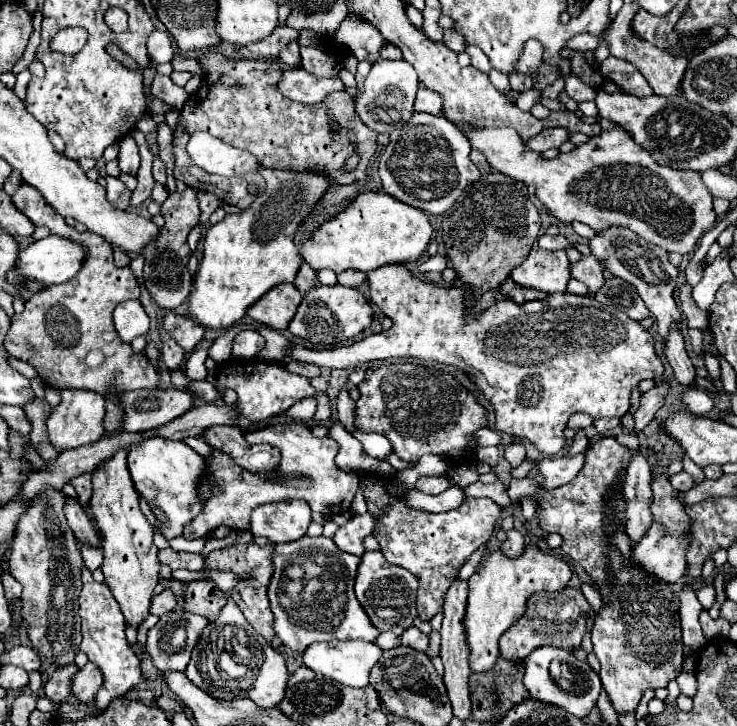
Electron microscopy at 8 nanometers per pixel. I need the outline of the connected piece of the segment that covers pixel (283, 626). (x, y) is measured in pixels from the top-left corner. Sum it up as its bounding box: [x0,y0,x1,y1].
[268,535,380,653]

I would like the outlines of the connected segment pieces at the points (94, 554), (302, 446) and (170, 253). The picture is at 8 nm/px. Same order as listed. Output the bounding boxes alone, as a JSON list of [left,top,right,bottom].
[[78,545,102,571],[184,423,360,539],[144,187,200,311]]

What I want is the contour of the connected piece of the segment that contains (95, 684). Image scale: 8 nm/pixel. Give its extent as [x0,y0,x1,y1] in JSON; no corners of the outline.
[72,663,102,703]

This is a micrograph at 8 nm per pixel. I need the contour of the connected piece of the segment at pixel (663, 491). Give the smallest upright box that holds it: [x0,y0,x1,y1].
[634,475,690,583]

